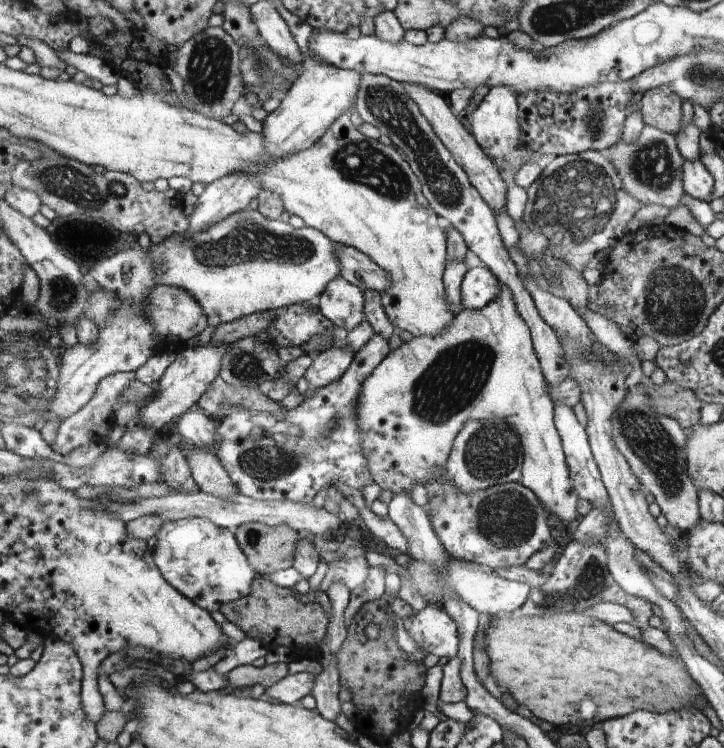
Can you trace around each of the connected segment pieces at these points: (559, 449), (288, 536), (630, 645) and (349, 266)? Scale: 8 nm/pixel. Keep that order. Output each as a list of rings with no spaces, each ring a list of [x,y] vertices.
[[[500,282],[500,284],[502,285],[502,291],[499,292],[499,296],[493,302],[487,304],[486,307],[477,310],[461,308],[458,310],[453,324],[447,326],[441,334],[438,336],[414,337],[410,342],[403,343],[398,349],[391,352],[390,356],[387,356],[387,359],[375,370],[374,375],[363,386],[362,403],[359,404],[359,425],[363,428],[363,448],[367,450],[367,456],[370,457],[371,472],[373,472],[375,483],[381,489],[392,491],[393,494],[395,492],[403,492],[403,490],[408,492],[413,488],[413,484],[422,484],[424,486],[427,480],[431,480],[431,472],[435,470],[439,472],[439,470],[446,469],[451,450],[454,448],[455,438],[466,427],[467,420],[484,420],[492,417],[503,418],[515,428],[515,432],[519,434],[519,438],[522,441],[524,466],[520,484],[535,492],[535,495],[542,501],[548,513],[551,514],[553,521],[557,520],[564,526],[572,526],[575,524],[575,521],[582,518],[582,515],[579,513],[581,499],[575,491],[575,484],[567,465],[562,437],[555,424],[555,404],[551,400],[551,396],[549,396],[549,390],[547,390],[548,383],[543,375],[541,362],[535,352],[530,326],[523,320],[523,316],[519,314],[511,288],[505,282]]]
[[[246,523],[237,529],[236,537],[255,571],[268,577],[293,568],[302,543],[301,532],[287,524]]]
[[[566,612],[559,614],[545,614],[539,616],[529,616],[529,614],[511,613],[510,616],[503,618],[492,617],[487,624],[483,627],[483,650],[488,657],[490,675],[496,680],[498,687],[503,688],[511,697],[523,707],[526,707],[537,719],[551,723],[556,728],[562,726],[581,726],[582,730],[591,729],[593,724],[599,724],[607,719],[619,718],[624,715],[630,715],[637,710],[645,710],[648,712],[669,712],[676,708],[692,707],[692,701],[697,696],[699,697],[699,688],[695,686],[695,682],[690,679],[690,674],[686,668],[679,664],[673,656],[665,656],[663,652],[659,652],[657,648],[649,648],[640,641],[630,638],[626,634],[617,632],[611,624],[597,620],[593,616],[577,612]]]
[[[335,243],[335,252],[339,256],[341,277],[350,284],[359,286],[364,293],[375,290],[383,294],[391,288],[391,276],[357,248]]]

